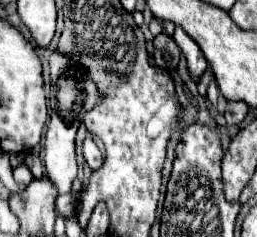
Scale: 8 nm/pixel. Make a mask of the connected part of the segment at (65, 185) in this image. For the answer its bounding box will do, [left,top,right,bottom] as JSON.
[44,113,82,195]

